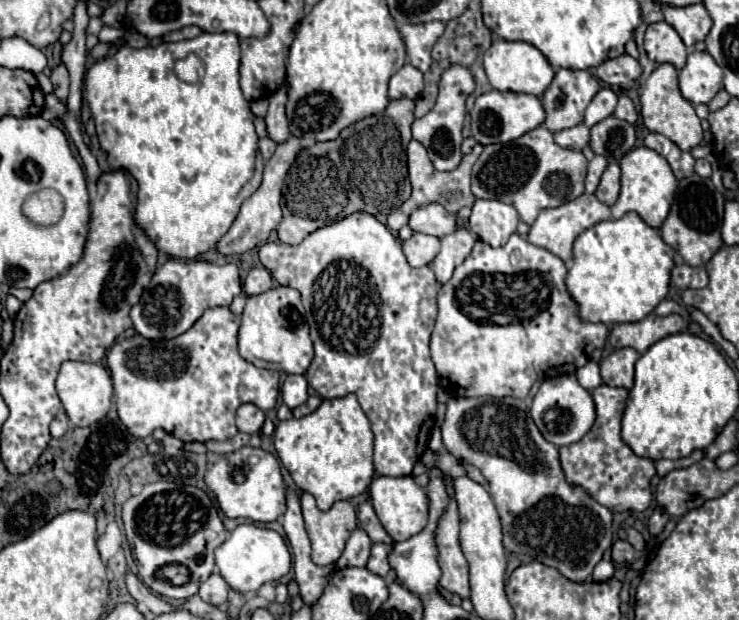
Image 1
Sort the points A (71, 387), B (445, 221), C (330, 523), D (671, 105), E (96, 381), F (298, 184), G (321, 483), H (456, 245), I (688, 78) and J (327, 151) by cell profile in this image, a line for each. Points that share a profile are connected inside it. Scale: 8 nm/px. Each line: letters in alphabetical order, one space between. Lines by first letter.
A E
B
C
D
F J
G
H
I

